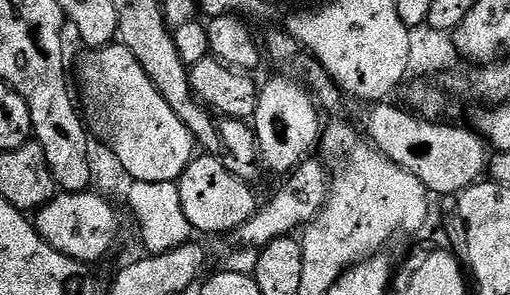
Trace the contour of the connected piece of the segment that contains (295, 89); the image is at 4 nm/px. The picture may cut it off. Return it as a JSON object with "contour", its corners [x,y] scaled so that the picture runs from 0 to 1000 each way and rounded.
{"contour":[[[535,264],[522,292],[518,281],[504,322],[504,363],[492,403],[496,447],[504,458],[510,559],[549,597],[580,576],[604,525],[598,519],[624,492],[633,441],[627,393],[624,349],[588,275]]]}

